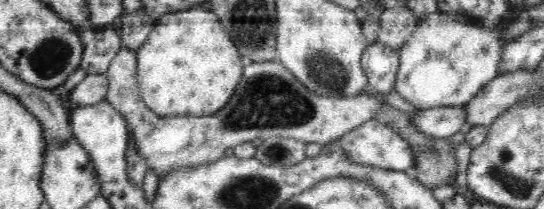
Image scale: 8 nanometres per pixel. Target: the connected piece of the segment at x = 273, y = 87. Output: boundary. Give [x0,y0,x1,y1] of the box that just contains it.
[105,40,385,179]

